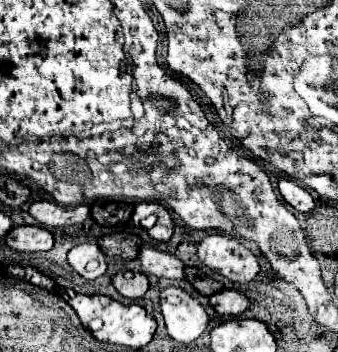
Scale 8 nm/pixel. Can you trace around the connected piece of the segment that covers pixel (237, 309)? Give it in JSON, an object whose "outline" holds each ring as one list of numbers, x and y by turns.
{"outline":[[226,289,220,291,216,295,210,297,210,305,216,309,216,313,220,315,230,315,230,317,238,317,242,315,248,307,250,301,246,301,248,297,242,291,234,291,234,289]]}

